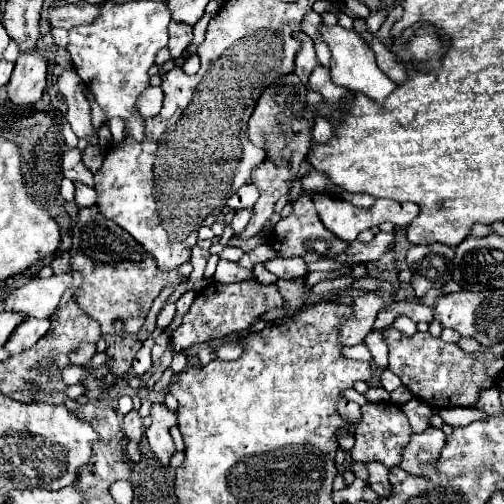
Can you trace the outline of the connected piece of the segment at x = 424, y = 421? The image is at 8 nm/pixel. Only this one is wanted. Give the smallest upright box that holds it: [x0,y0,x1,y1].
[402,397,434,433]

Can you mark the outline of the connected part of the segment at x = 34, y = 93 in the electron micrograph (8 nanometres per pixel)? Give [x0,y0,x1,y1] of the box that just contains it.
[6,49,48,107]

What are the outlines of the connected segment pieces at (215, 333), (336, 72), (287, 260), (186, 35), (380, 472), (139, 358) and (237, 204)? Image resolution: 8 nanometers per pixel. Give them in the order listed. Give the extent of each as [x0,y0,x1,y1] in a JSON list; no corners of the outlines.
[[170,279,282,351],[318,23,396,103],[264,257,308,279],[168,21,192,59],[366,463,390,497],[132,335,154,377],[226,183,260,211]]

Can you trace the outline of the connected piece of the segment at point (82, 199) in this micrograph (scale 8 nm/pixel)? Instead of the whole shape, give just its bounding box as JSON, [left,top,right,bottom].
[74,181,96,207]

